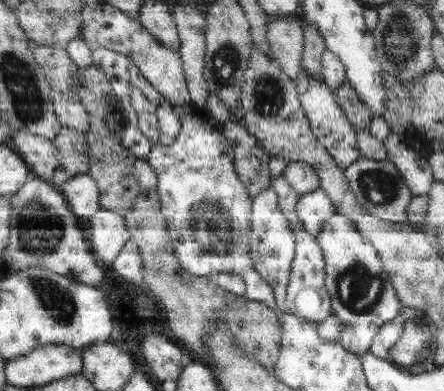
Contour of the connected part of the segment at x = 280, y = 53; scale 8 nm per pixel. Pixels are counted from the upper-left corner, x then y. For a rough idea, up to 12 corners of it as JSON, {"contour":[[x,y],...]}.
{"contour":[[271,18],[270,57],[292,80],[303,71],[303,24]]}

